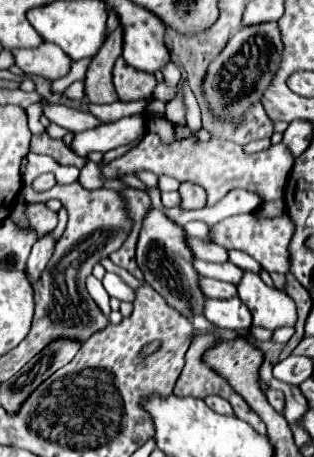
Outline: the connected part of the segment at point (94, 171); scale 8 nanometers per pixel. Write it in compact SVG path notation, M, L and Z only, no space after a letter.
M87 159L85 167L81 169L78 181L88 190L107 188L115 191L123 191L123 189L129 187L120 180L109 180L103 178L101 168L89 159Z

